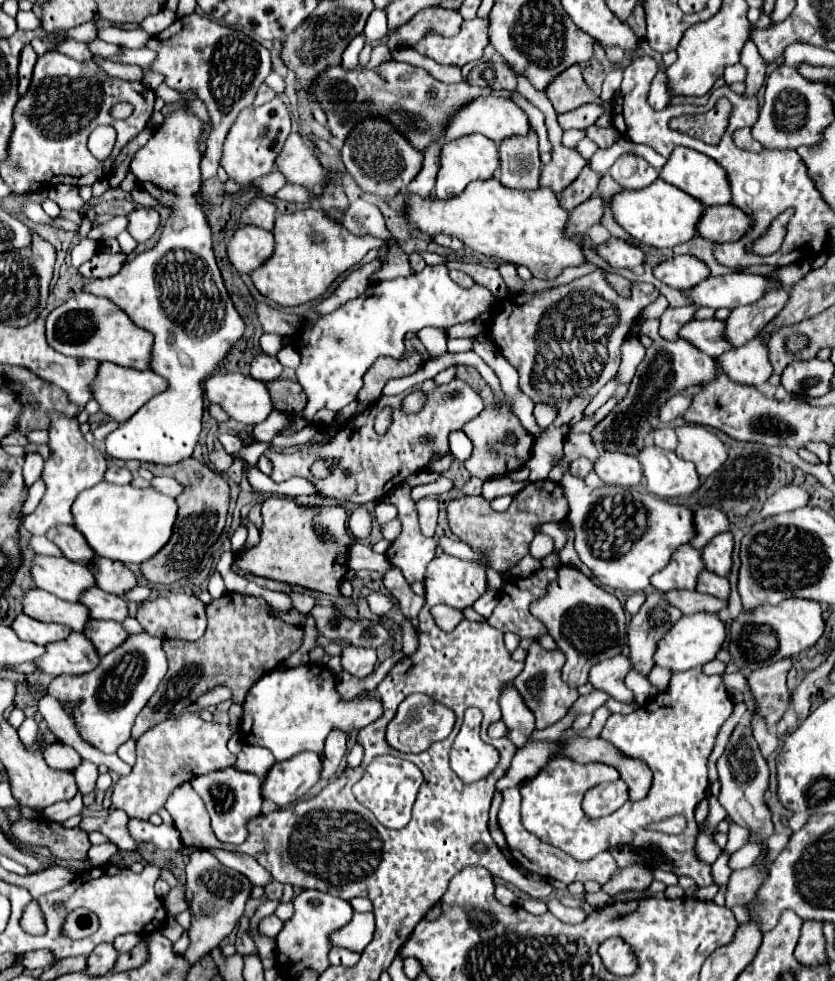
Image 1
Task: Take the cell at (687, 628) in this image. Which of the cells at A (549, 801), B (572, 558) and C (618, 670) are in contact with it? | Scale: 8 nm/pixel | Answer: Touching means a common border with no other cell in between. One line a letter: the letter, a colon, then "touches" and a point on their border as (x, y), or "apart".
A: touches (687, 669)
B: apart
C: apart

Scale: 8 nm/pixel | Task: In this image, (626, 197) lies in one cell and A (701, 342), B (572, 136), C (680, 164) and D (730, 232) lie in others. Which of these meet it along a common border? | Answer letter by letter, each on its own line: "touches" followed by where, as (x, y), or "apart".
A: apart
B: apart
C: touches (683, 191)
D: touches (699, 221)

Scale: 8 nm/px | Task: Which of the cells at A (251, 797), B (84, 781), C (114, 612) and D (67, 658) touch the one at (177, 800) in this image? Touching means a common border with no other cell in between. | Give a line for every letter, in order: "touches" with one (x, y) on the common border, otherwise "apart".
A: touches (200, 797)
B: apart
C: apart
D: apart

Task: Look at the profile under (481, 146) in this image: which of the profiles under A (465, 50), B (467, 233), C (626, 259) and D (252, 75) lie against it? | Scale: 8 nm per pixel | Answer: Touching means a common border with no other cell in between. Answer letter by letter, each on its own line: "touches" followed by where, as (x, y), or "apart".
A: apart
B: touches (465, 188)
C: apart
D: apart

